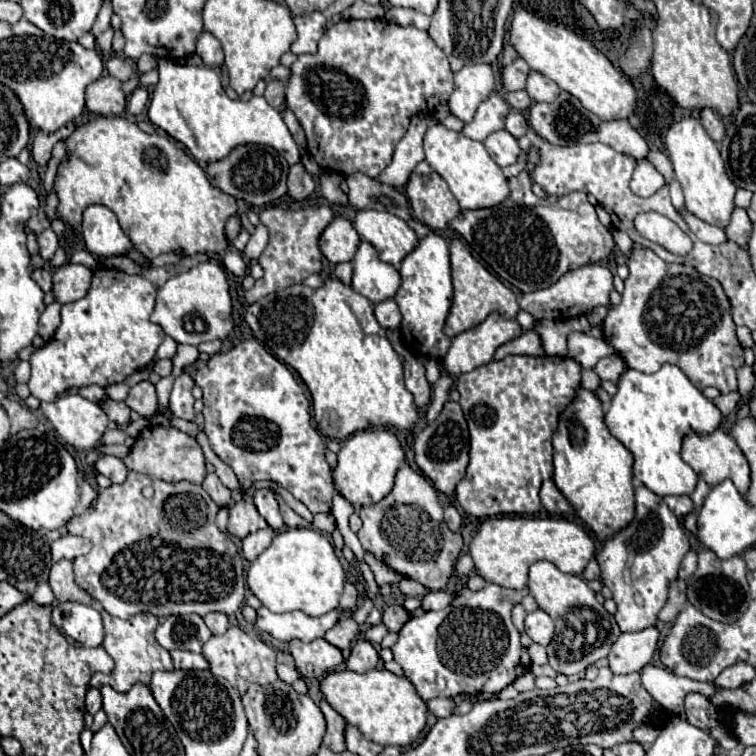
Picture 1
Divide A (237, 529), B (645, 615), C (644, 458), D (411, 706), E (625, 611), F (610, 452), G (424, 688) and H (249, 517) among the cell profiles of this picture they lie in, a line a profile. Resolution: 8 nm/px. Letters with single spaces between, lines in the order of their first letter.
A H
B E
C
D
F
G

